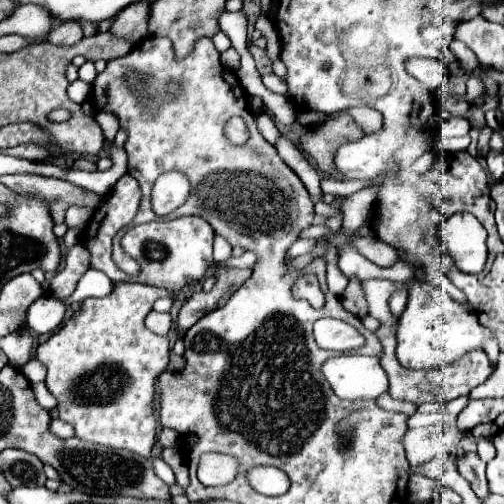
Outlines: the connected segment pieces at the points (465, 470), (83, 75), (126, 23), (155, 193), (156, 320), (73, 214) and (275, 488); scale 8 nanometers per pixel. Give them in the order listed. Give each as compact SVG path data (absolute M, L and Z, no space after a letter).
M476 453L456 455L456 457L454 457L454 465L456 465L458 473L460 473L464 479L470 481L472 491L474 491L480 499L488 497L488 483L486 483L486 475L484 475L486 463L482 463Z
M86 61L80 69L78 69L78 79L82 79L84 83L88 83L88 85L92 85L94 83L94 79L96 79L96 69L94 69L94 63L92 61Z
M150 3L128 5L112 21L110 33L128 43L140 43L148 33L148 9L150 9Z
M166 171L158 177L152 189L152 209L158 215L168 215L188 199L190 183L182 171Z
M152 311L148 317L146 317L146 327L158 335L168 335L170 327L172 327L172 317L170 313L158 313L158 311Z
M70 207L66 211L66 225L68 227L84 227L90 219L92 211L90 209L82 209L82 207Z
M252 467L246 473L246 479L250 483L250 487L262 495L282 495L288 491L290 481L284 475L284 471L276 469L276 467Z

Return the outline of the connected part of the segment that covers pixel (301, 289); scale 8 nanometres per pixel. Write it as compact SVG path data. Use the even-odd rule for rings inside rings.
M302 275L294 285L294 297L306 299L314 309L320 309L324 305L324 293L318 285L316 275Z

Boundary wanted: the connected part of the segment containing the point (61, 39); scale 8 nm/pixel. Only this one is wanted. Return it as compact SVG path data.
M64 21L48 37L48 41L56 43L56 45L74 45L80 39L82 39L82 27L78 21Z

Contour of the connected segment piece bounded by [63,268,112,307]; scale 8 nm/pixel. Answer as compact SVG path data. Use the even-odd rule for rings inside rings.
M89 268L80 278L75 292L63 301L68 307L72 303L82 302L88 297L104 297L110 291L112 291L112 281L104 273Z

